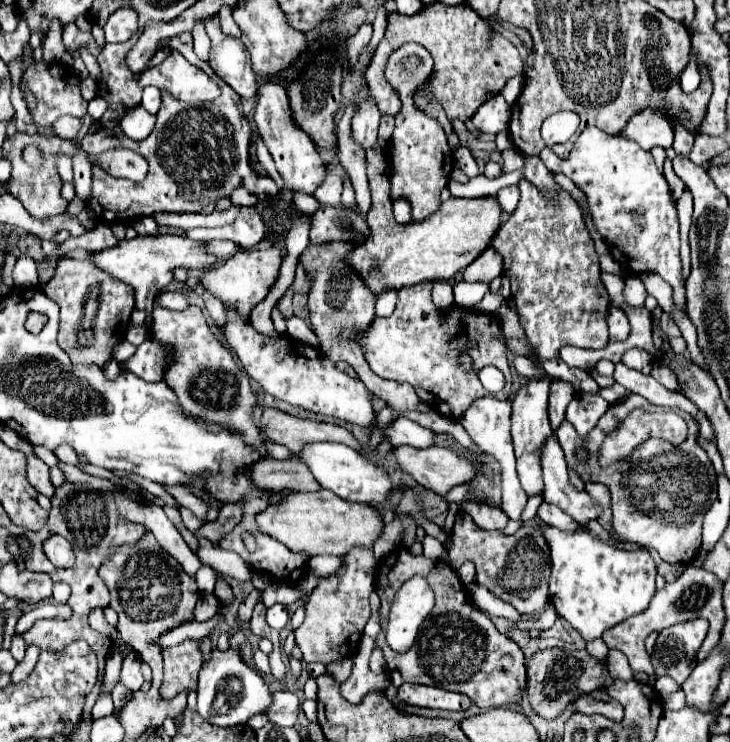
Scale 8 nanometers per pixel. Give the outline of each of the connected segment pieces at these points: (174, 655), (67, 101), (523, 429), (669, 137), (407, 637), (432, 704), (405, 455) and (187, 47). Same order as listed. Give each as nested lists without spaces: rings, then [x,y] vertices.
[[[185,641],[177,647],[163,649],[163,683],[161,697],[173,699],[181,691],[197,689],[197,673],[203,663],[199,641]]]
[[[35,61],[23,75],[21,79],[21,91],[23,89],[29,89],[37,101],[37,111],[35,109],[29,109],[31,117],[35,124],[41,126],[51,126],[55,120],[62,115],[73,115],[80,117],[82,114],[87,113],[88,101],[81,96],[81,89],[79,89],[79,75],[73,71],[73,67],[65,65],[65,63],[59,63],[59,61],[51,61],[51,63],[45,63],[45,61]]]
[[[529,381],[527,385],[521,387],[521,391],[513,399],[513,427],[511,427],[511,437],[513,437],[513,447],[515,447],[515,461],[517,461],[517,475],[521,481],[523,491],[527,497],[531,495],[543,495],[543,473],[539,465],[543,441],[553,435],[549,417],[547,417],[547,397],[549,397],[549,383],[547,381]]]
[[[639,113],[637,117],[633,117],[623,135],[631,141],[635,141],[641,149],[651,151],[653,147],[663,147],[669,149],[671,141],[673,141],[673,133],[671,133],[671,125],[667,125],[669,121],[663,119],[661,115],[653,115],[653,113]]]
[[[411,577],[395,593],[395,607],[391,607],[391,611],[389,611],[387,629],[385,629],[385,641],[395,653],[405,653],[407,649],[411,649],[411,645],[415,643],[415,637],[419,633],[419,627],[425,621],[425,617],[431,613],[433,605],[435,605],[435,595],[423,577]]]
[[[401,685],[397,697],[407,705],[429,707],[429,709],[467,711],[471,707],[471,701],[461,693],[447,693],[439,687],[427,687],[427,685]]]
[[[395,447],[393,455],[397,457],[399,467],[409,473],[421,487],[437,493],[437,495],[447,495],[449,489],[453,489],[455,485],[463,485],[469,483],[479,471],[473,467],[471,461],[455,455],[451,449],[443,449],[443,447],[427,447],[427,449],[415,449],[415,447]]]
[[[181,33],[167,39],[167,45],[172,51],[179,51],[195,67],[201,67],[221,87],[221,97],[215,103],[195,107],[163,93],[163,103],[157,113],[157,125],[145,141],[125,141],[125,133],[119,129],[119,125],[113,129],[98,129],[96,133],[87,133],[84,136],[81,141],[82,149],[91,155],[97,155],[107,147],[129,147],[141,153],[149,163],[149,175],[141,183],[133,183],[127,179],[111,179],[103,171],[99,175],[99,167],[93,167],[93,183],[87,205],[95,213],[95,219],[101,223],[133,221],[141,215],[151,215],[155,211],[213,213],[217,197],[231,197],[233,189],[237,187],[245,187],[263,203],[273,201],[279,193],[271,177],[263,177],[251,169],[249,145],[253,129],[243,117],[241,97],[221,77],[215,75],[209,63],[201,61],[195,55],[191,45],[191,33]]]

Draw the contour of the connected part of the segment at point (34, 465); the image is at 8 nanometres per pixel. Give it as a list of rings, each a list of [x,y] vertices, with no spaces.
[[[27,455],[27,481],[47,497],[53,497],[53,485],[49,481],[49,467],[35,455]]]

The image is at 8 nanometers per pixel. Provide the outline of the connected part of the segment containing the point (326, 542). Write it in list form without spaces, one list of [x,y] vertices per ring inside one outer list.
[[[321,489],[317,493],[293,493],[281,505],[269,507],[257,515],[257,527],[287,545],[295,553],[307,555],[347,555],[353,547],[371,549],[383,533],[381,513],[363,503],[347,503],[335,493]]]

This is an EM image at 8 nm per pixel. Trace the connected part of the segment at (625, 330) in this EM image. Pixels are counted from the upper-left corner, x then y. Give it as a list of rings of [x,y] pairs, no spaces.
[[[611,307],[611,313],[607,315],[609,325],[609,341],[625,341],[629,335],[629,321],[623,311]]]

